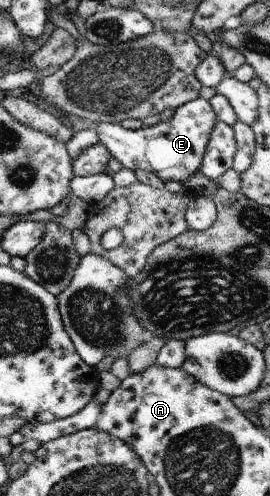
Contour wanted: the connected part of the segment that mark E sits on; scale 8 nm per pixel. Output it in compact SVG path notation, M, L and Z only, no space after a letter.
M200 97L179 106L169 120L160 121L153 126L144 125L138 129L127 129L115 123L88 122L66 115L63 115L62 119L67 121L75 132L94 128L100 143L108 148L111 156L114 156L123 168L154 172L164 182L174 180L180 183L200 170L210 134L218 121L210 101Z

